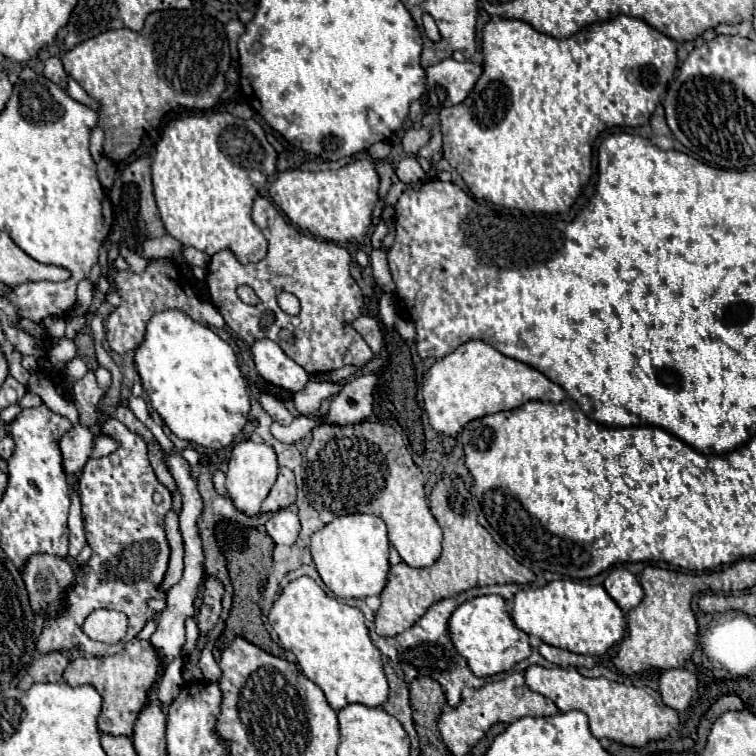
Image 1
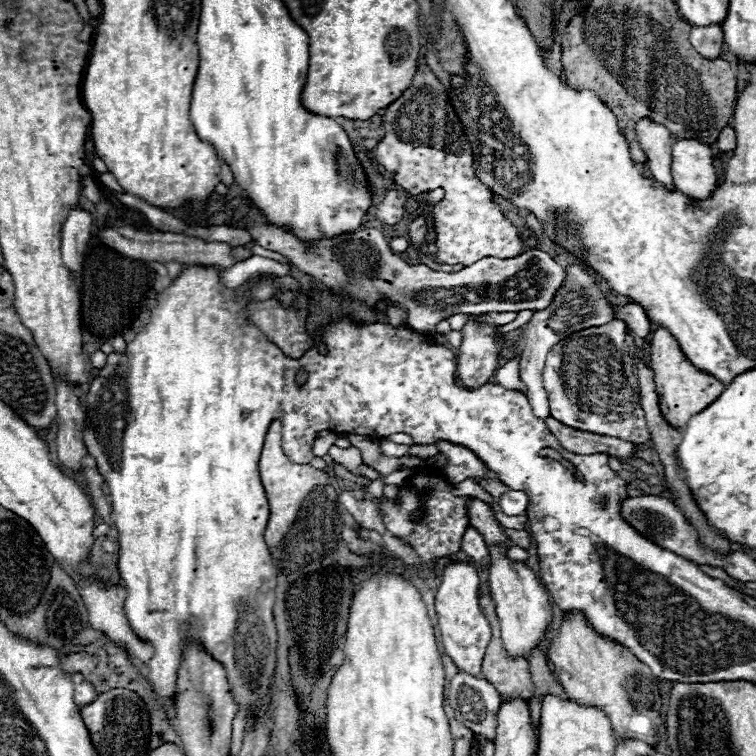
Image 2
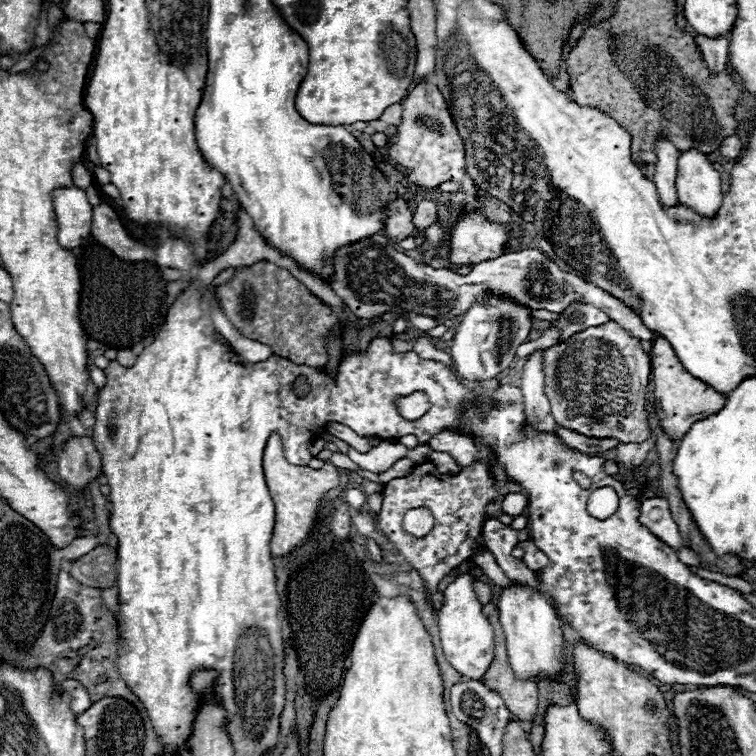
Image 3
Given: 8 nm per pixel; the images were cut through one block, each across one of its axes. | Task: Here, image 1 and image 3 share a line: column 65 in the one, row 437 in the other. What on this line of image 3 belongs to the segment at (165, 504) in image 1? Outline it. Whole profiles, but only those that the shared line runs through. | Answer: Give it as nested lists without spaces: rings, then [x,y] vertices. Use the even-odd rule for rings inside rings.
[[[614,320],[606,322],[606,326],[592,326],[590,330],[570,336],[566,342],[547,348],[543,367],[546,376],[544,392],[550,400],[556,422],[570,422],[570,430],[584,436],[616,438],[618,442],[644,442],[652,436],[644,412],[644,392],[648,390],[650,358],[642,350],[640,342],[636,338],[630,338],[630,334],[626,334],[626,330],[622,330]]]

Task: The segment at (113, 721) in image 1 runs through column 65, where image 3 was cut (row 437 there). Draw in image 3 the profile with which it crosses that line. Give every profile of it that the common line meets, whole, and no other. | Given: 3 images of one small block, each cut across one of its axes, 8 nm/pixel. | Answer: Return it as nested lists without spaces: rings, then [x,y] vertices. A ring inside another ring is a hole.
[[[658,336],[652,344],[652,392],[654,392],[654,402],[656,402],[656,414],[660,418],[660,426],[666,430],[666,434],[670,438],[680,440],[688,428],[700,420],[706,418],[714,412],[718,412],[724,406],[724,396],[720,392],[716,392],[712,386],[708,386],[706,382],[694,378],[678,360],[674,348],[670,346],[670,342],[662,336]]]

